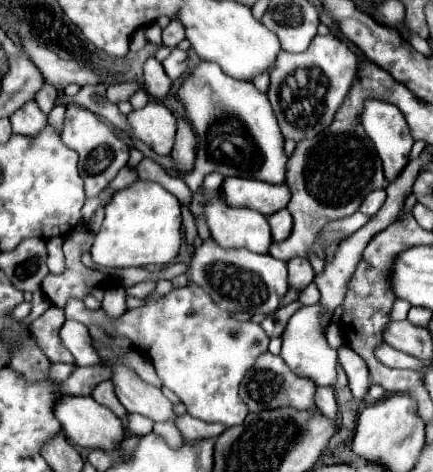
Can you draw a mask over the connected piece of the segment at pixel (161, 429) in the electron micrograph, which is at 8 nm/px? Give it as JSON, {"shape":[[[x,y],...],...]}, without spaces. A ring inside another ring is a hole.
{"shape":[[[157,422],[155,428],[153,428],[153,432],[155,432],[155,434],[161,434],[171,448],[181,448],[181,444],[183,444],[181,432],[179,432],[177,426],[171,424],[171,422]]]}

